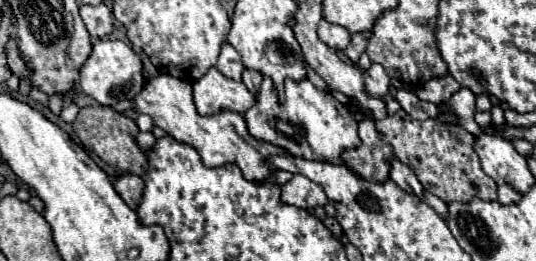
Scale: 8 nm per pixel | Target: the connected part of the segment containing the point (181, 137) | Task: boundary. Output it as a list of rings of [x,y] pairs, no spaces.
[[[165,73],[151,77],[143,85],[143,89],[135,95],[133,103],[135,103],[137,113],[149,115],[153,119],[153,123],[157,127],[161,127],[163,131],[167,131],[173,139],[195,147],[207,167],[219,167],[225,163],[235,163],[241,167],[243,175],[249,181],[261,181],[269,175],[271,167],[265,161],[267,155],[285,153],[285,149],[281,149],[281,147],[253,139],[247,131],[245,119],[239,113],[221,111],[221,113],[207,115],[207,117],[199,115],[195,109],[195,103],[193,103],[193,87],[187,81],[175,79],[175,77],[165,75]]]

